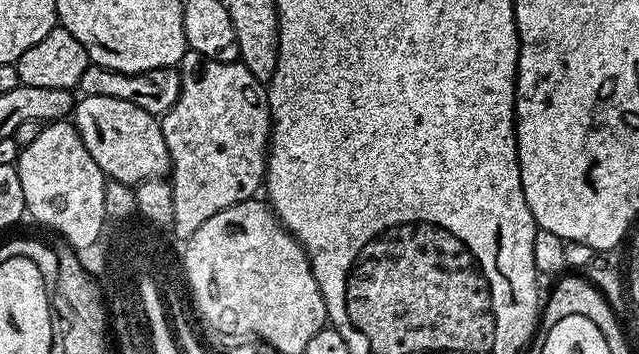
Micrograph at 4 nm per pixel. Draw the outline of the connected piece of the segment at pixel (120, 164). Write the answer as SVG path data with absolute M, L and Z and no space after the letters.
M108 95L83 96L75 104L72 124L84 147L88 147L88 155L96 159L96 167L109 180L137 187L144 181L165 178L171 170L161 120L144 111L144 107L136 107L136 103L108 99Z

